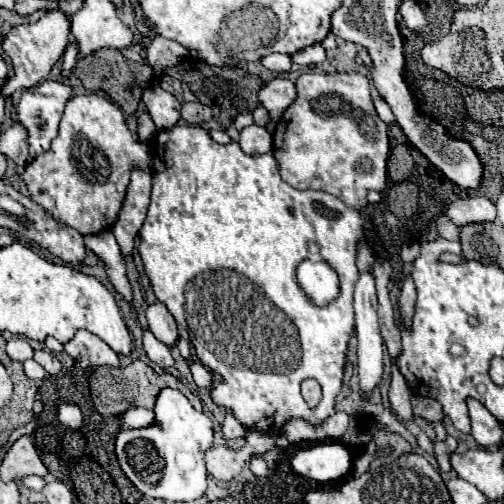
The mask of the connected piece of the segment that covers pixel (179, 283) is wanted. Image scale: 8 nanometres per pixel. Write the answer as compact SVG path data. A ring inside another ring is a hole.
M176 124L170 130L162 130L158 132L150 142L150 152L152 152L152 202L148 208L148 216L146 222L140 230L140 256L144 262L144 270L146 276L150 278L150 284L156 298L166 304L166 308L170 310L170 314L176 318L176 310L182 310L182 318L184 324L188 328L190 340L196 348L196 356L198 360L208 366L212 372L220 374L222 380L220 384L214 384L210 390L210 398L216 406L220 406L222 410L230 410L234 414L234 418L248 430L258 430L258 432L280 432L284 428L286 422L294 420L294 418L302 418L306 422L310 422L312 426L320 426L328 416L332 416L334 412L334 398L340 394L342 390L342 382L344 382L344 366L346 366L346 348L348 348L348 340L354 334L354 308L352 308L352 296L354 296L354 286L356 280L360 278L360 272L356 268L356 252L358 252L358 242L360 238L364 238L364 220L360 216L358 210L348 208L342 200L338 200L332 194L326 192L316 192L316 190L296 190L290 184L286 184L280 178L278 172L278 164L272 156L272 152L268 154L260 154L260 156L248 156L240 150L238 142L230 142L226 146L216 144L208 132L202 126L190 126L190 124ZM310 240L316 240L322 248L322 258L334 268L338 270L340 276L340 296L330 302L324 308L314 306L306 294L300 290L298 282L296 282L296 266L306 258L306 244ZM306 378L314 378L320 382L322 386L322 400L318 406L310 408L306 402L302 402L300 396L300 384Z

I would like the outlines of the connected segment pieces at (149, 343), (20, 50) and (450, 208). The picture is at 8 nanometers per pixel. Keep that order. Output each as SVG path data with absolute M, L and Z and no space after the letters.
M144 332L144 350L146 350L148 358L154 364L158 364L160 368L172 368L174 366L174 358L170 354L170 348L166 344L162 344L160 340L156 340L152 332Z
M50 10L44 18L40 18L34 24L14 26L4 40L4 52L12 58L14 78L10 78L4 84L2 96L8 98L16 90L28 90L28 88L34 88L36 84L40 84L42 80L46 80L52 66L62 58L68 42L70 42L70 20L60 10Z
M466 198L466 200L454 200L444 210L444 216L452 220L458 228L476 224L476 222L494 222L496 218L496 206L488 198Z

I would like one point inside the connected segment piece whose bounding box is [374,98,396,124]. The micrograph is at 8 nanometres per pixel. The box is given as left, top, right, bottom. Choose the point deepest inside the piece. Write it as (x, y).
(382, 108)

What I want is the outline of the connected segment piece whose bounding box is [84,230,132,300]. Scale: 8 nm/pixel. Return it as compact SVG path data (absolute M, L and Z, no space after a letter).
M104 230L100 234L84 236L84 242L86 242L86 248L92 250L106 264L106 272L108 272L108 278L114 284L114 288L126 300L132 300L132 288L130 288L130 282L126 276L124 256L120 252L120 246L118 246L114 234L110 230Z

